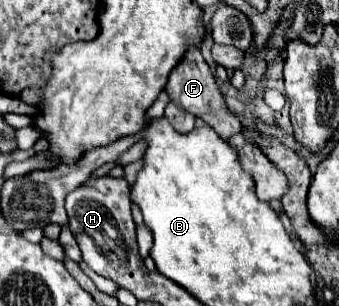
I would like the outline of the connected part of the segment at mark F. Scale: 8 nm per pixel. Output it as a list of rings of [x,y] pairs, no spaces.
[[[189,48],[189,52],[185,54],[185,58],[173,68],[171,76],[169,76],[169,82],[165,86],[165,92],[169,94],[169,100],[173,104],[177,104],[179,108],[191,112],[193,116],[205,120],[215,132],[219,132],[225,140],[231,136],[231,134],[237,134],[239,128],[241,128],[241,122],[227,110],[225,106],[225,100],[223,100],[223,94],[219,92],[217,84],[215,84],[215,78],[213,78],[213,72],[209,70],[207,62],[203,60],[201,56],[201,50],[199,48]]]

